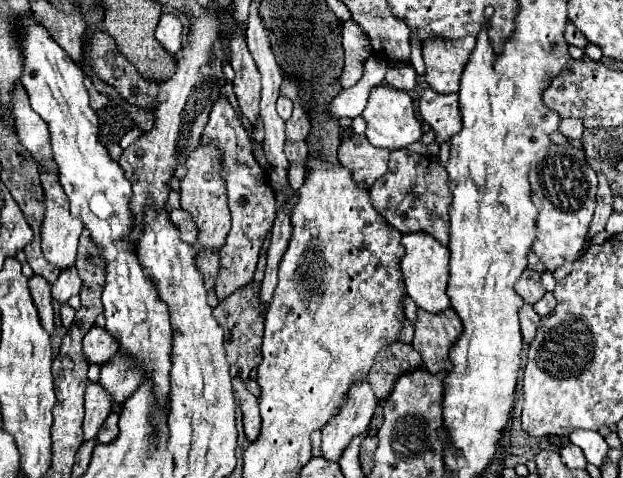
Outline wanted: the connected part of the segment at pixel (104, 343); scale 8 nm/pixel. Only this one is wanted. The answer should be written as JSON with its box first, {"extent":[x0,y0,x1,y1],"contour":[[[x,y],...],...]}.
{"extent":[82,327,118,365],"contour":[[[92,327],[82,341],[82,349],[84,349],[84,357],[90,365],[92,363],[106,365],[116,355],[118,345],[116,345],[116,339],[112,339],[112,335],[106,329]]]}

